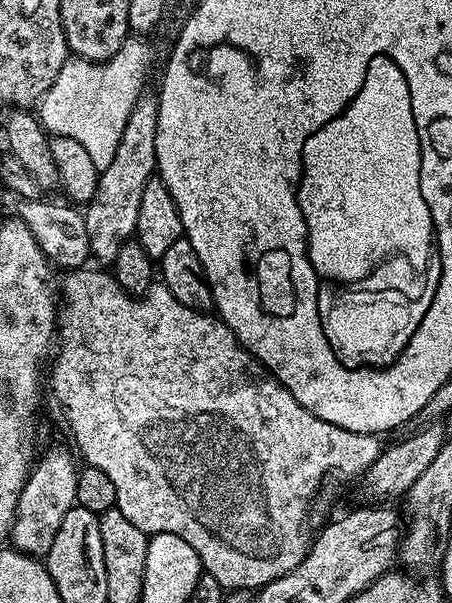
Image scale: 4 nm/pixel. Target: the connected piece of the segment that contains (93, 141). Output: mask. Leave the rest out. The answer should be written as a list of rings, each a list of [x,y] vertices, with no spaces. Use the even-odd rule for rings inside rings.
[[[129,36],[114,56],[99,63],[68,60],[62,71],[58,71],[58,79],[50,83],[39,99],[38,120],[41,126],[57,137],[78,139],[78,143],[90,151],[90,159],[94,159],[94,167],[98,170],[110,167],[110,159],[114,159],[114,151],[118,151],[118,139],[122,139],[126,119],[130,119],[134,103],[145,92],[144,80],[148,77],[152,49],[144,41],[147,40]]]

